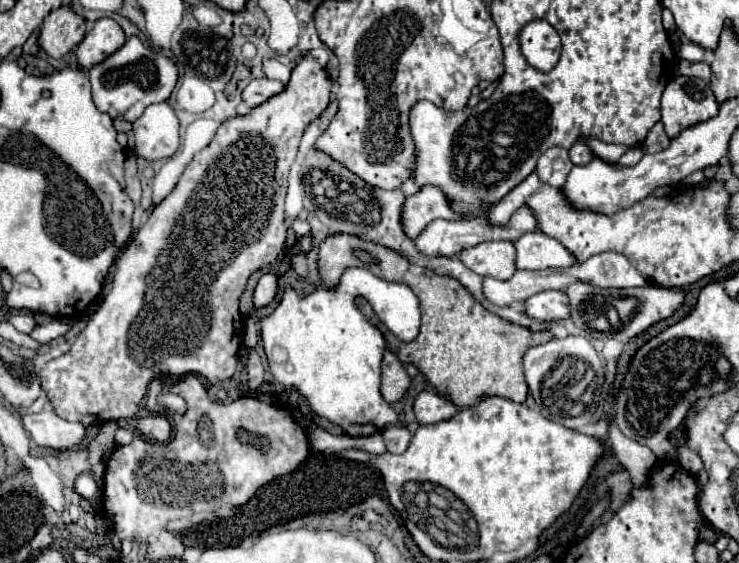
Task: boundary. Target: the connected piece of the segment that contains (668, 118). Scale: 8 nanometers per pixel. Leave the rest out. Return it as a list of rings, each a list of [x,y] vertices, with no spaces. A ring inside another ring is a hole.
[[[676,76],[668,82],[662,94],[662,124],[670,138],[716,114],[718,102],[708,82],[688,76]]]

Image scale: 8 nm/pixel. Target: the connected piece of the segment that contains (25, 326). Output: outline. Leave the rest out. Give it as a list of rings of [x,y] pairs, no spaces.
[[[16,314],[16,316],[10,316],[10,324],[14,324],[14,328],[18,332],[24,332],[24,334],[30,334],[36,326],[36,320],[32,314]]]

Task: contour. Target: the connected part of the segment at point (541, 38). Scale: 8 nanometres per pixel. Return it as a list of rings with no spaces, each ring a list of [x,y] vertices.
[[[534,20],[524,26],[520,46],[528,64],[542,72],[550,72],[560,58],[560,36],[544,20]]]

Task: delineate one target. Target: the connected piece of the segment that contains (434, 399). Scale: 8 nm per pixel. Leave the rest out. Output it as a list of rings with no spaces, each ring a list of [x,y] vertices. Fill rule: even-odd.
[[[420,392],[414,402],[414,414],[418,424],[436,424],[452,418],[454,412],[456,412],[456,406],[440,394]]]

